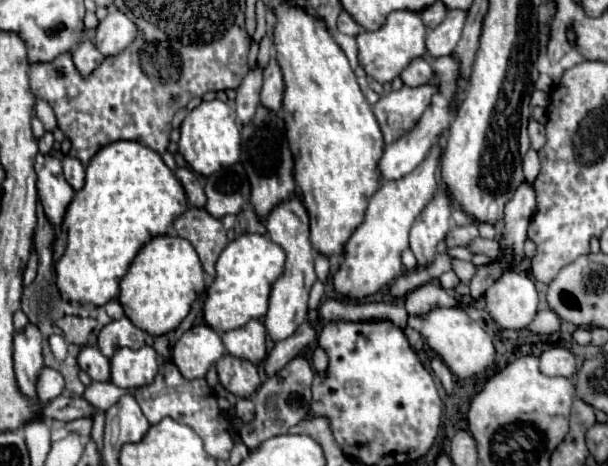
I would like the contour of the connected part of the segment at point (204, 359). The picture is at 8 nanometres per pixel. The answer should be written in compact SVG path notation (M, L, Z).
M194 325L172 347L172 361L186 379L206 377L208 369L224 355L220 335L208 325Z

